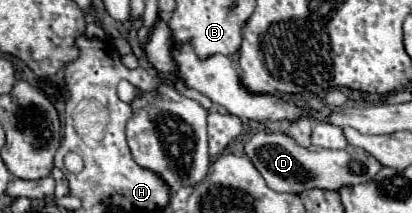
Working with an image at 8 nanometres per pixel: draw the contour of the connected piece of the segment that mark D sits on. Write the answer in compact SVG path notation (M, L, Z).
M268 131L254 133L244 149L250 161L264 177L266 185L274 191L284 191L284 193L300 193L304 189L314 189L314 187L338 191L344 185L368 183L382 169L382 163L378 163L378 159L374 159L368 151L362 151L360 147L348 145L342 151L314 149L314 147L306 149L296 145L290 137L282 133L268 133Z

